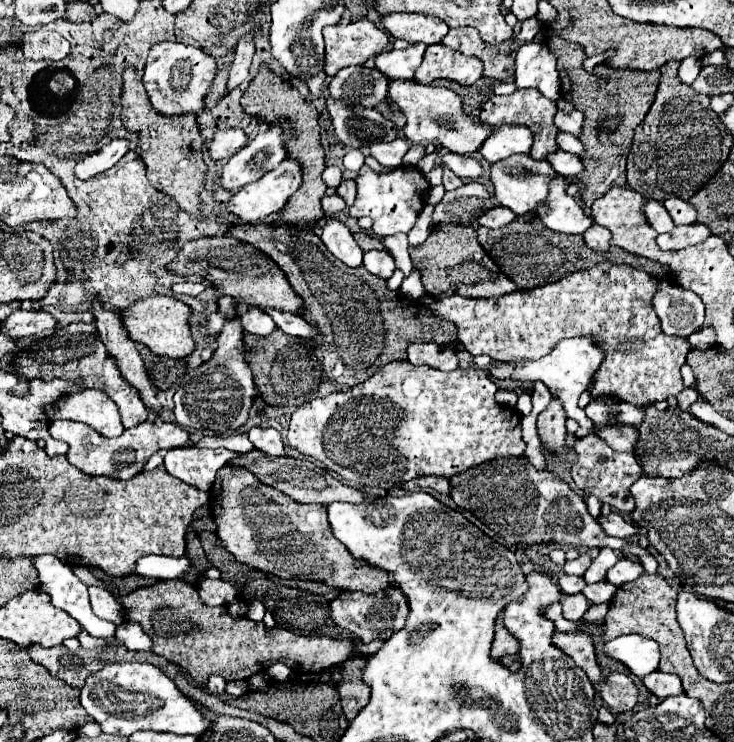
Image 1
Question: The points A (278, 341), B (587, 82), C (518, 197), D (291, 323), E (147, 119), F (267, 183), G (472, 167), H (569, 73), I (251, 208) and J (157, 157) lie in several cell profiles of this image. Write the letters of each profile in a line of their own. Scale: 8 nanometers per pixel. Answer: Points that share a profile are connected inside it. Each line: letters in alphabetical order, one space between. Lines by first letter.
A
B H
C
D
E J
F I
G

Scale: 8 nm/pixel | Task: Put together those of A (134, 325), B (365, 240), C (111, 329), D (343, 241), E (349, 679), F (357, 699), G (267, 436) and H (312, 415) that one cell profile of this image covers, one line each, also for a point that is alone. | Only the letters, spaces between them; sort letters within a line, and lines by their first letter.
A
B
C
D
E F
G
H

